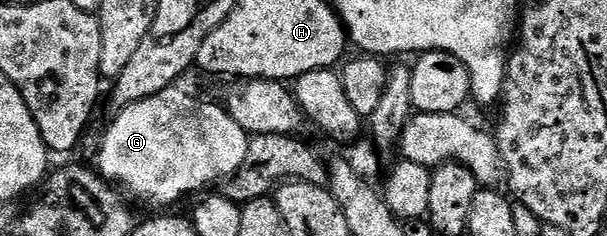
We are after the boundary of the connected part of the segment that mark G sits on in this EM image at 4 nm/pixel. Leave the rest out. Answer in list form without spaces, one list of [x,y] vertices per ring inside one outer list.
[[[182,86],[165,88],[160,94],[152,94],[152,98],[144,98],[121,109],[117,115],[111,122],[110,129],[102,136],[102,145],[98,148],[97,171],[111,184],[121,186],[127,193],[130,191],[140,203],[158,208],[154,210],[169,209],[166,208],[169,204],[174,204],[209,184],[225,182],[246,165],[251,137],[240,126],[240,122],[226,113],[221,103],[209,104],[206,100],[197,100],[196,97],[189,96]]]

